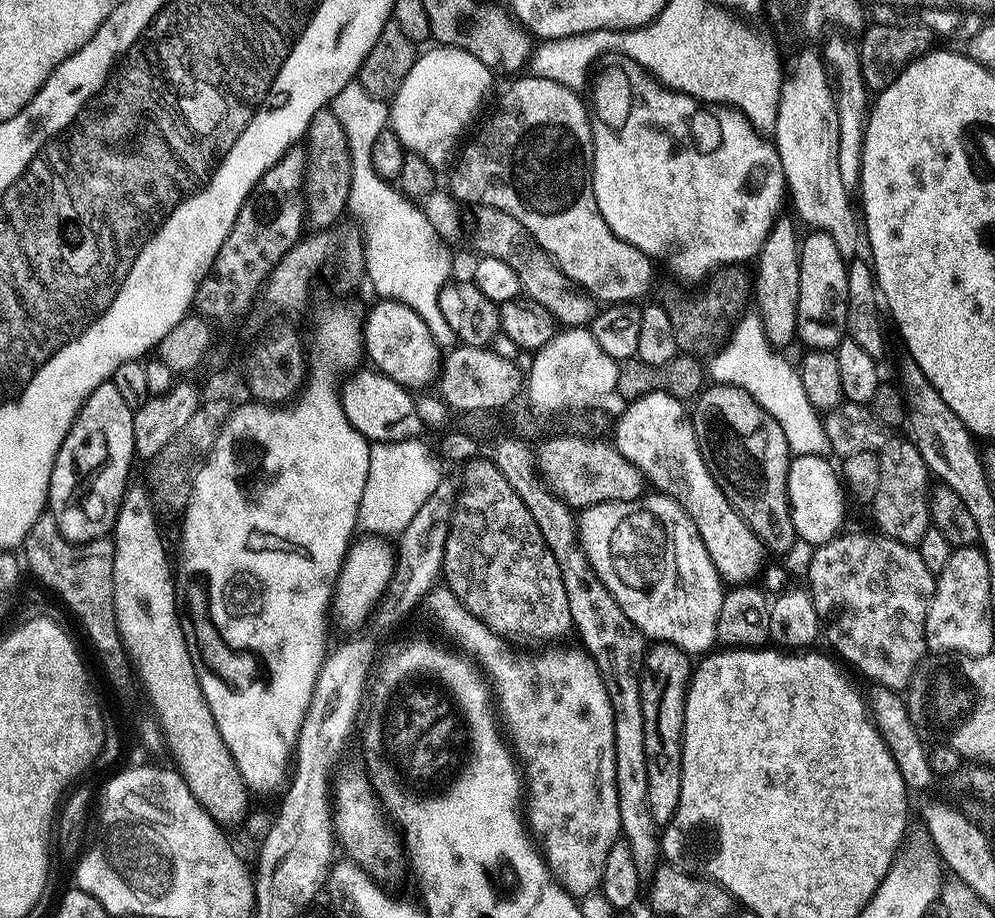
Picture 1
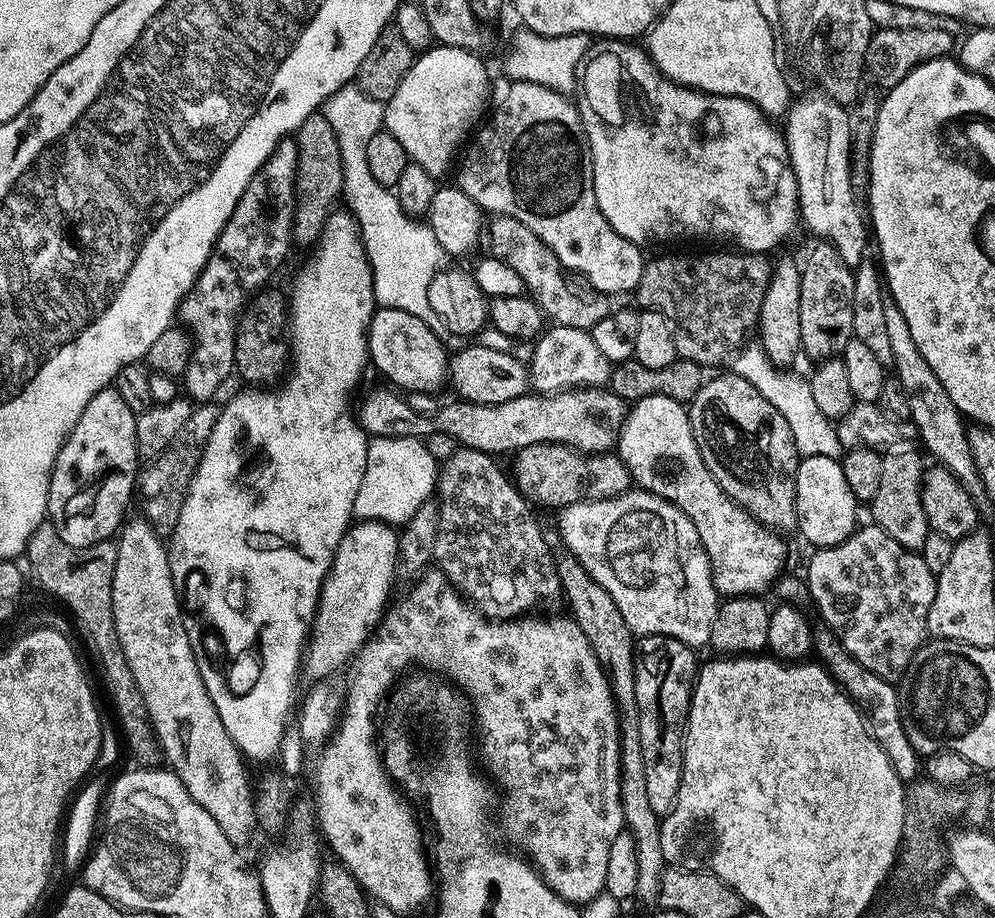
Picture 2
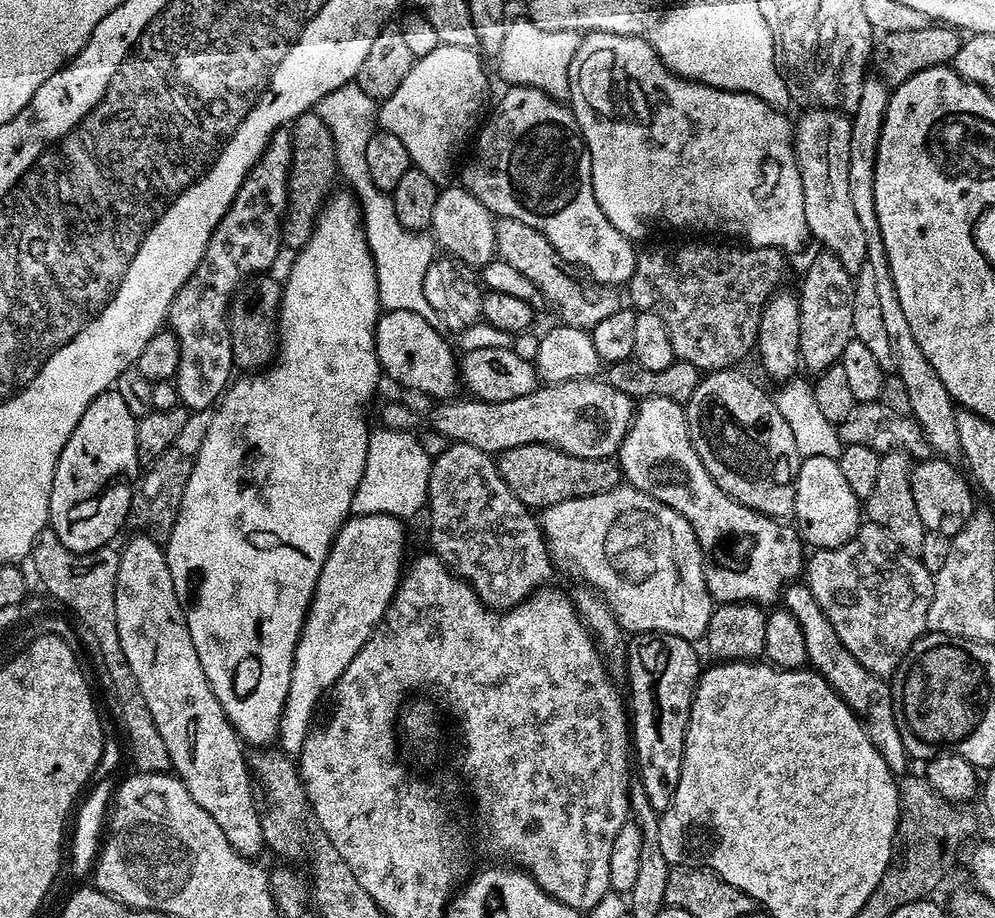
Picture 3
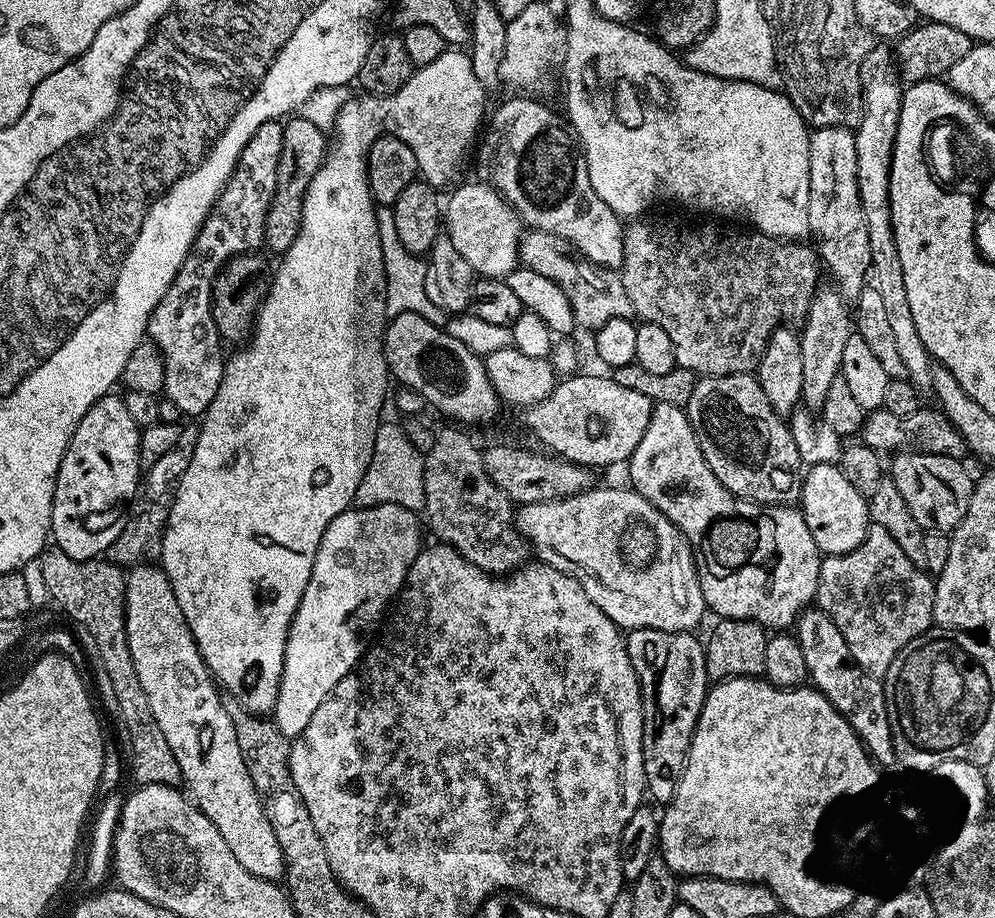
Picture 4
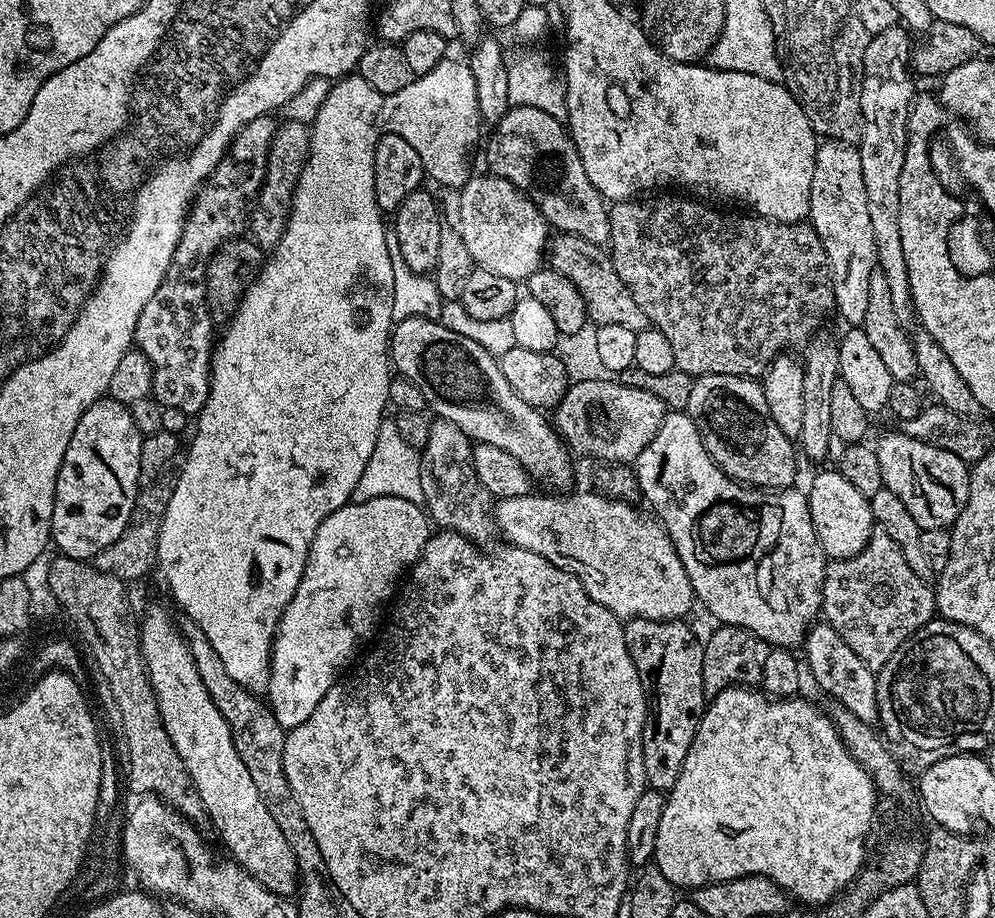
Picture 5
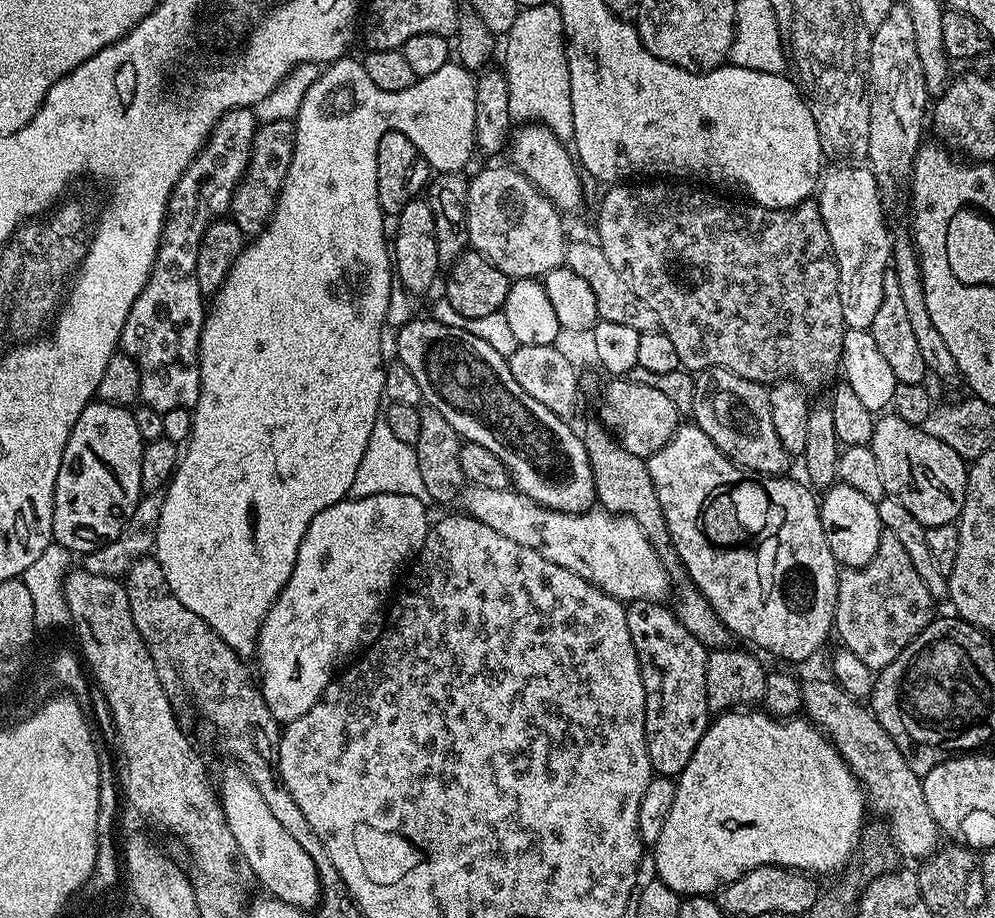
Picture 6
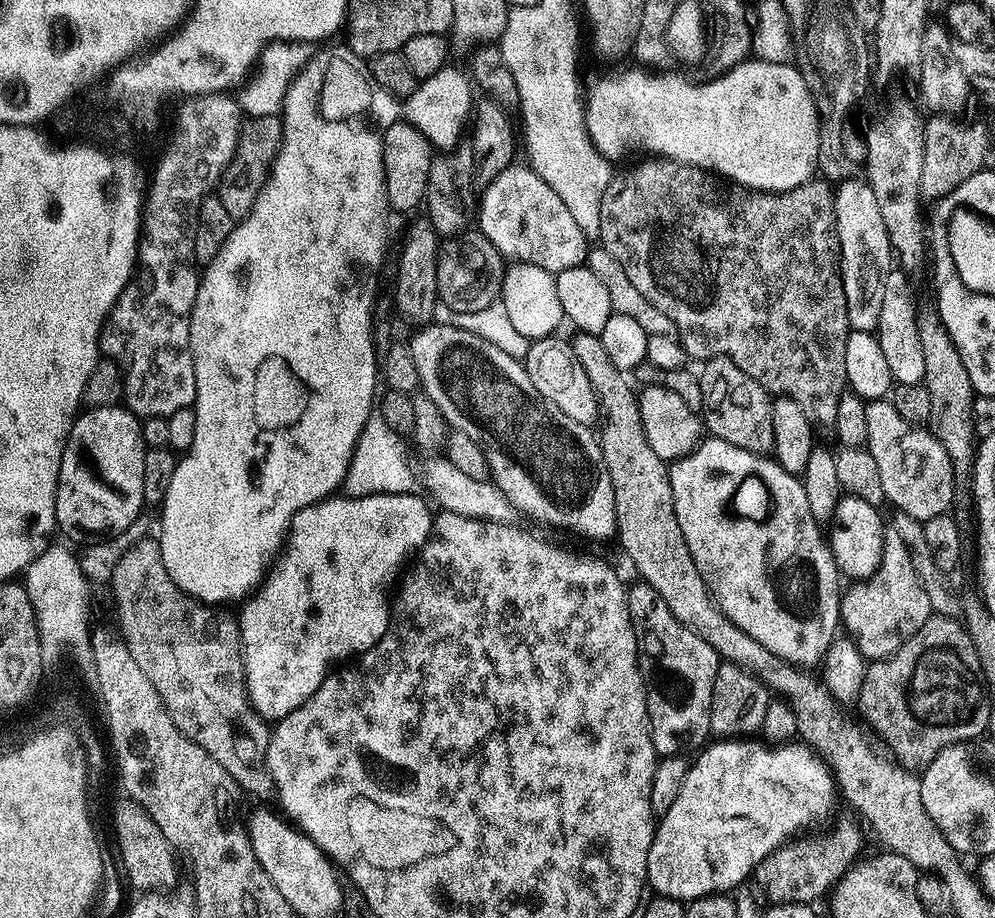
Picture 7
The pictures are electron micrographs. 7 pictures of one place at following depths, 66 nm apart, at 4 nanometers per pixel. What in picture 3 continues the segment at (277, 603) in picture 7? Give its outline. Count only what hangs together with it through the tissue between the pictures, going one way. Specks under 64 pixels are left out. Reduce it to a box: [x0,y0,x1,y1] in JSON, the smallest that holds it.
[278,514,404,754]

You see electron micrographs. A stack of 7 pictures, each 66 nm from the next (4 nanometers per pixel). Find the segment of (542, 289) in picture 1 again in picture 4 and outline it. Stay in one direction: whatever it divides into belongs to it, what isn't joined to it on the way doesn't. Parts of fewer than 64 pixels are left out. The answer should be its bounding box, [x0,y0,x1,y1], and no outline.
[519,228,633,330]

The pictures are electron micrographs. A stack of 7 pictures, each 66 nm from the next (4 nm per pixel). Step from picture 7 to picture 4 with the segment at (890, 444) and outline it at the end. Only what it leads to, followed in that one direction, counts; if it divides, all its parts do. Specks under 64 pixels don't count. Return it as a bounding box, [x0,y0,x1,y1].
[890,450,974,533]

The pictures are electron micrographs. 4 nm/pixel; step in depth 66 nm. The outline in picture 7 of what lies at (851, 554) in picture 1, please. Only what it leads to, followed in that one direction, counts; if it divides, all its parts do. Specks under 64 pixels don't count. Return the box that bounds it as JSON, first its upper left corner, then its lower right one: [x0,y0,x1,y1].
[840,526,933,661]

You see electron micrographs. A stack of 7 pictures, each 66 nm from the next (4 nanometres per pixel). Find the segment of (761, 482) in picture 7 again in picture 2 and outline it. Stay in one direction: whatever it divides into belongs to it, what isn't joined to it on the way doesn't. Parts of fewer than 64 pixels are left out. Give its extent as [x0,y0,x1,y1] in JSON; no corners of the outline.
[618,396,784,598]

